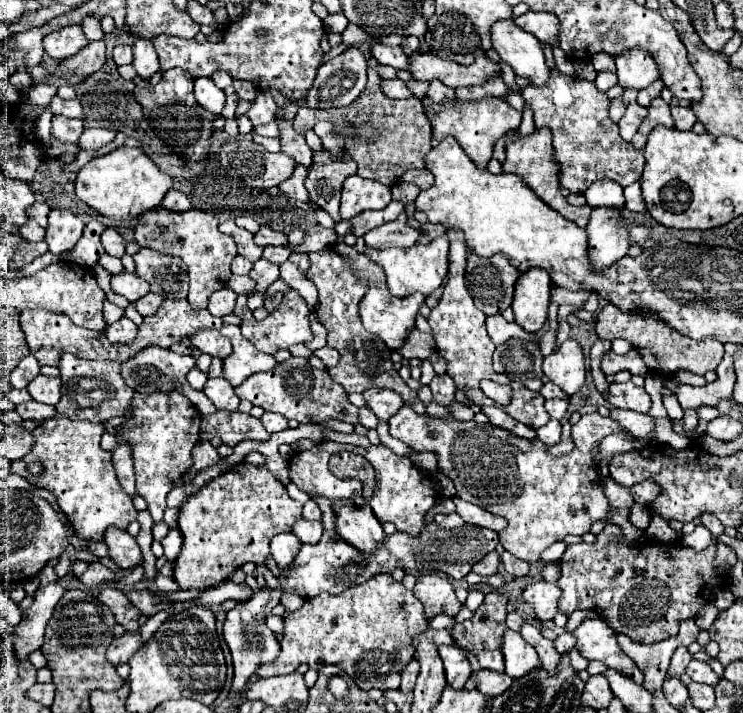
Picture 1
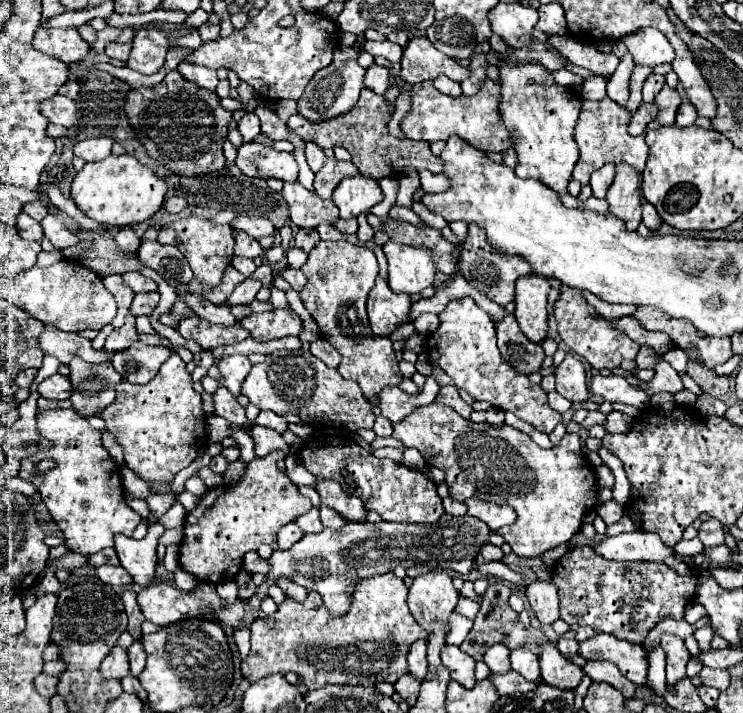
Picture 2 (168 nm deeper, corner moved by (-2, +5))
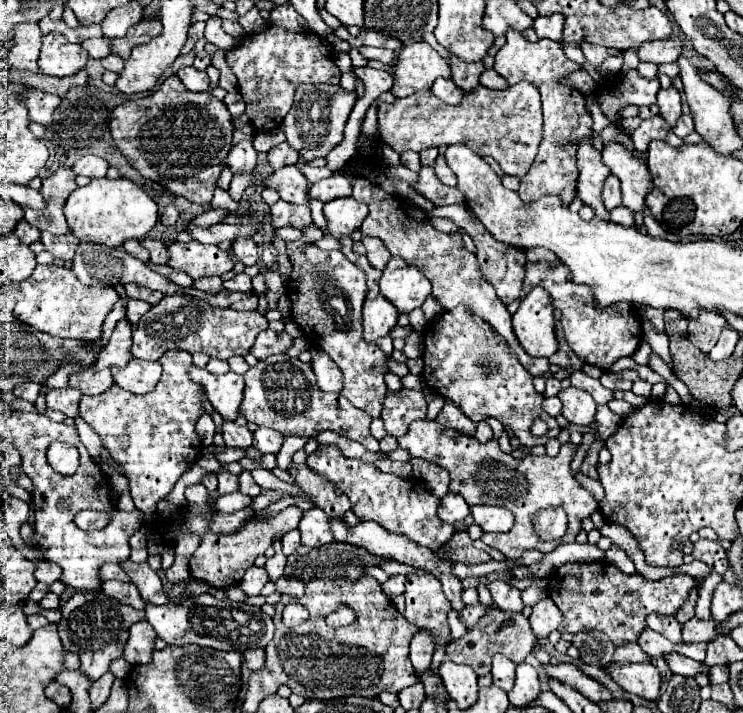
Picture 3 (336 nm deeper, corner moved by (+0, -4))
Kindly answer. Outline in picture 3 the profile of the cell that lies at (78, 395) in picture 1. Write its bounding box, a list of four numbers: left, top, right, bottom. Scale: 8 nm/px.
[70,370,114,396]

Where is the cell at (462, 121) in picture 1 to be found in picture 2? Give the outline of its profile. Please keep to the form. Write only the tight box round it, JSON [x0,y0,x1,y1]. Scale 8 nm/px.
[400,79,514,153]

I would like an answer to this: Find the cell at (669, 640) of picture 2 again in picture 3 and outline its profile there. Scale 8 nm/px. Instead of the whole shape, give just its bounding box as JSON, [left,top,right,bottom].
[646,614,682,644]

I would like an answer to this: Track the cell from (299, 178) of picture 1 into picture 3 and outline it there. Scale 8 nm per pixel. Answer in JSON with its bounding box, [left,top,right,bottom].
[272,200,312,228]

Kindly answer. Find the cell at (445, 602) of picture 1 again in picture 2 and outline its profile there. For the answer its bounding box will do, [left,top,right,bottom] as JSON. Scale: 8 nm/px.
[408,571,458,679]

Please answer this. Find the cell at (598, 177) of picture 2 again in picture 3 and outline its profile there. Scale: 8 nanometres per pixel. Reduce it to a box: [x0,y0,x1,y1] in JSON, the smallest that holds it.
[602,174,622,210]

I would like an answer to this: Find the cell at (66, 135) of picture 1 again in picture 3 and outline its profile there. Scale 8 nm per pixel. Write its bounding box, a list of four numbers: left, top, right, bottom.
[22,90,60,126]

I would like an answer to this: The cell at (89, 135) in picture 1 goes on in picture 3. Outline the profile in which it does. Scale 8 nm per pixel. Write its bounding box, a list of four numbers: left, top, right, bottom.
[72,156,108,178]

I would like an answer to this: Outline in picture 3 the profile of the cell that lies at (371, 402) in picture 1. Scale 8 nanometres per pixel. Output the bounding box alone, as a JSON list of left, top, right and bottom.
[382,388,428,438]

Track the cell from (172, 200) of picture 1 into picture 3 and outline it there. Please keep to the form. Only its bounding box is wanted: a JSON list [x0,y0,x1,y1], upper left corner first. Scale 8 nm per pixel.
[160,204,180,226]

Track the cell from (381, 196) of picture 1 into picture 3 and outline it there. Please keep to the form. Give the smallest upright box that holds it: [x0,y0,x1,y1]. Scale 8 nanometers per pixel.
[324,196,368,236]

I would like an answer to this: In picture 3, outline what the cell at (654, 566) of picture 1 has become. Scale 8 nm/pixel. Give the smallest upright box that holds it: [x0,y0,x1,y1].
[548,562,694,648]

